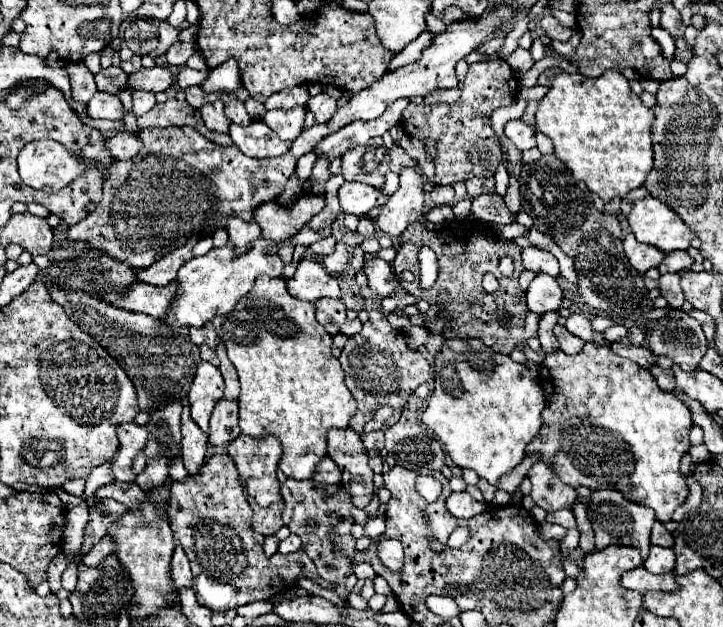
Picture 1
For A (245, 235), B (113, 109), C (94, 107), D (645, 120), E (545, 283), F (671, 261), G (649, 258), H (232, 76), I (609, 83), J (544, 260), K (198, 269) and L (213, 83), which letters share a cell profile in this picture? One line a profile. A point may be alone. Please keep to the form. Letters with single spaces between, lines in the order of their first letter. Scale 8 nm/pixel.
A
B C
D I
E
F
G
H L
J
K

